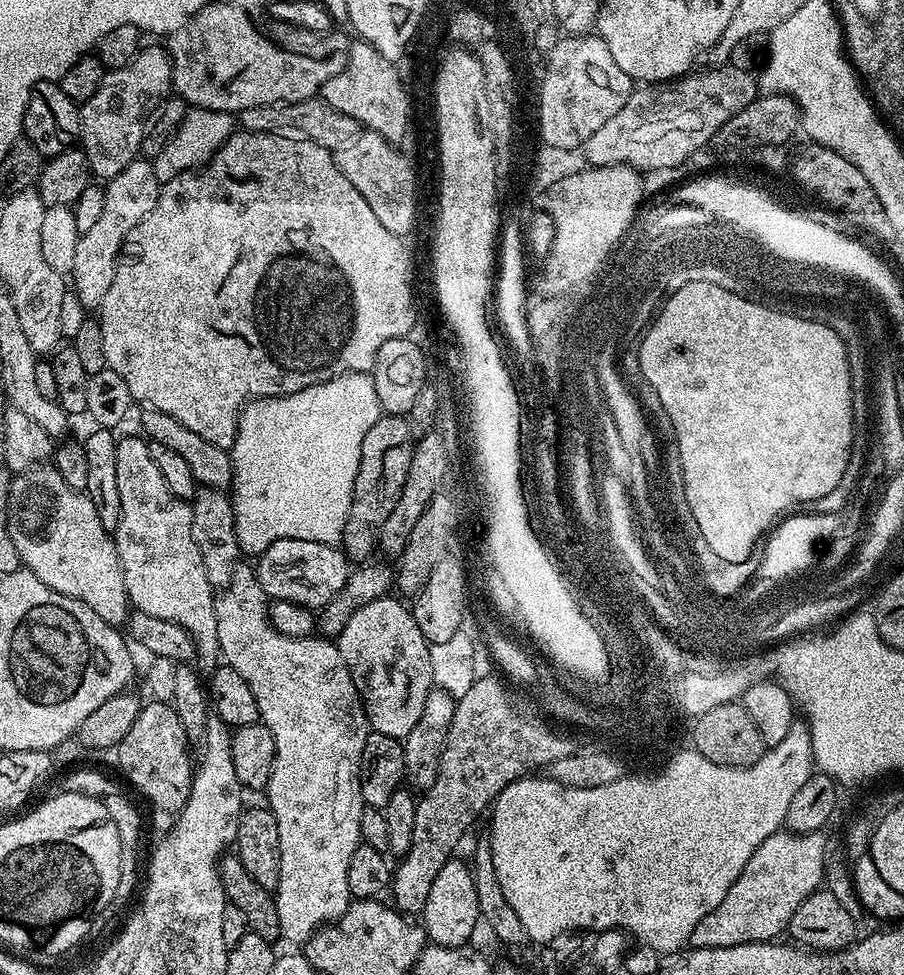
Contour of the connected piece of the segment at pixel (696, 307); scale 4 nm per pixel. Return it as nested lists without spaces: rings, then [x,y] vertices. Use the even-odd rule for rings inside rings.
[[[692,284],[692,288],[684,288],[684,292],[680,292],[680,296],[676,296],[668,308],[664,308],[660,324],[652,328],[648,344],[644,344],[641,361],[644,363],[644,372],[648,372],[648,380],[652,380],[648,388],[656,384],[650,390],[651,395],[660,399],[668,415],[667,423],[680,442],[684,472],[688,472],[688,500],[691,508],[696,508],[696,521],[700,528],[704,528],[708,544],[712,544],[720,556],[728,556],[731,561],[743,561],[750,540],[780,508],[795,500],[804,500],[809,495],[828,492],[839,479],[840,452],[848,453],[848,382],[840,384],[840,340],[832,340],[832,334],[806,330],[806,324],[792,324],[792,320],[786,316],[772,316],[772,312],[744,303],[744,300],[730,296],[727,292],[712,288],[712,284]]]

